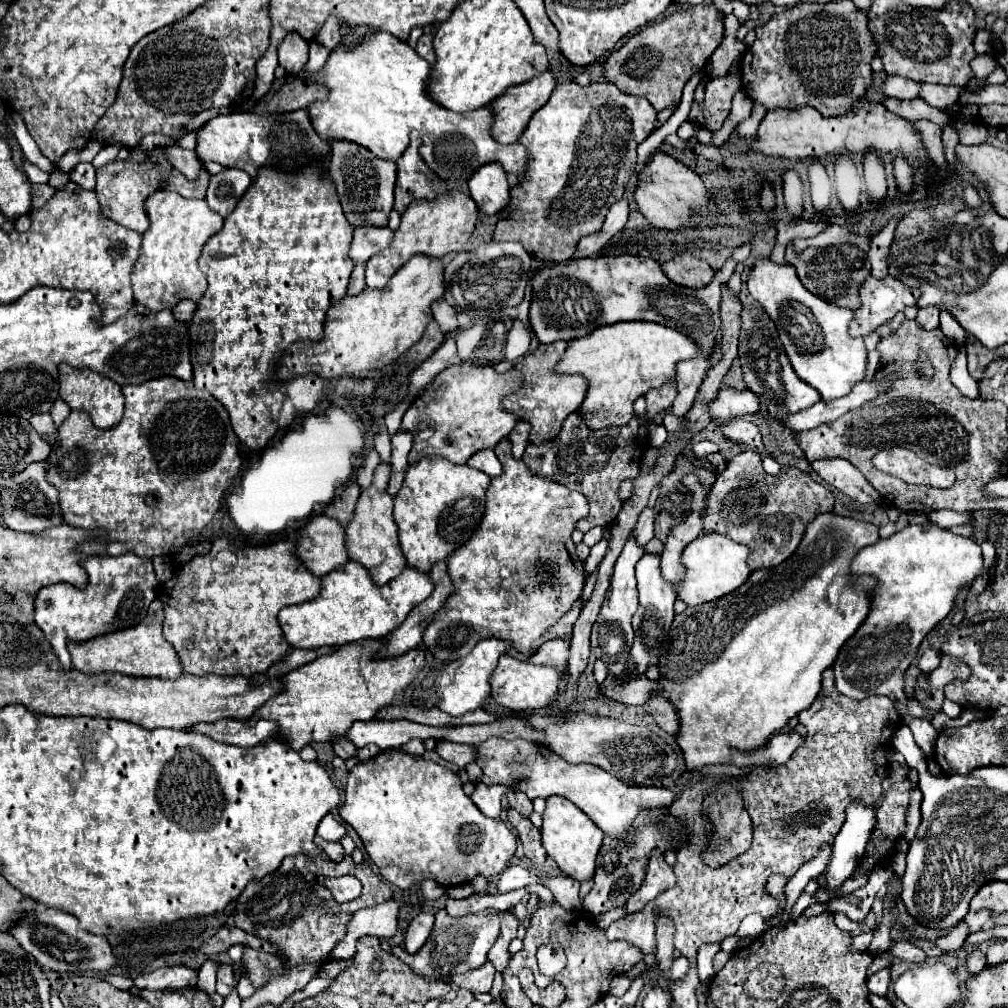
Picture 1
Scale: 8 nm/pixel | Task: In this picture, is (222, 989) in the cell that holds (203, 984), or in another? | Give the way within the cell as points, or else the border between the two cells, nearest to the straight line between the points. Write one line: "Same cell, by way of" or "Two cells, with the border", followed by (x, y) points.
Two cells, with the border (216, 993), (216, 972), (217, 965), (220, 963)

